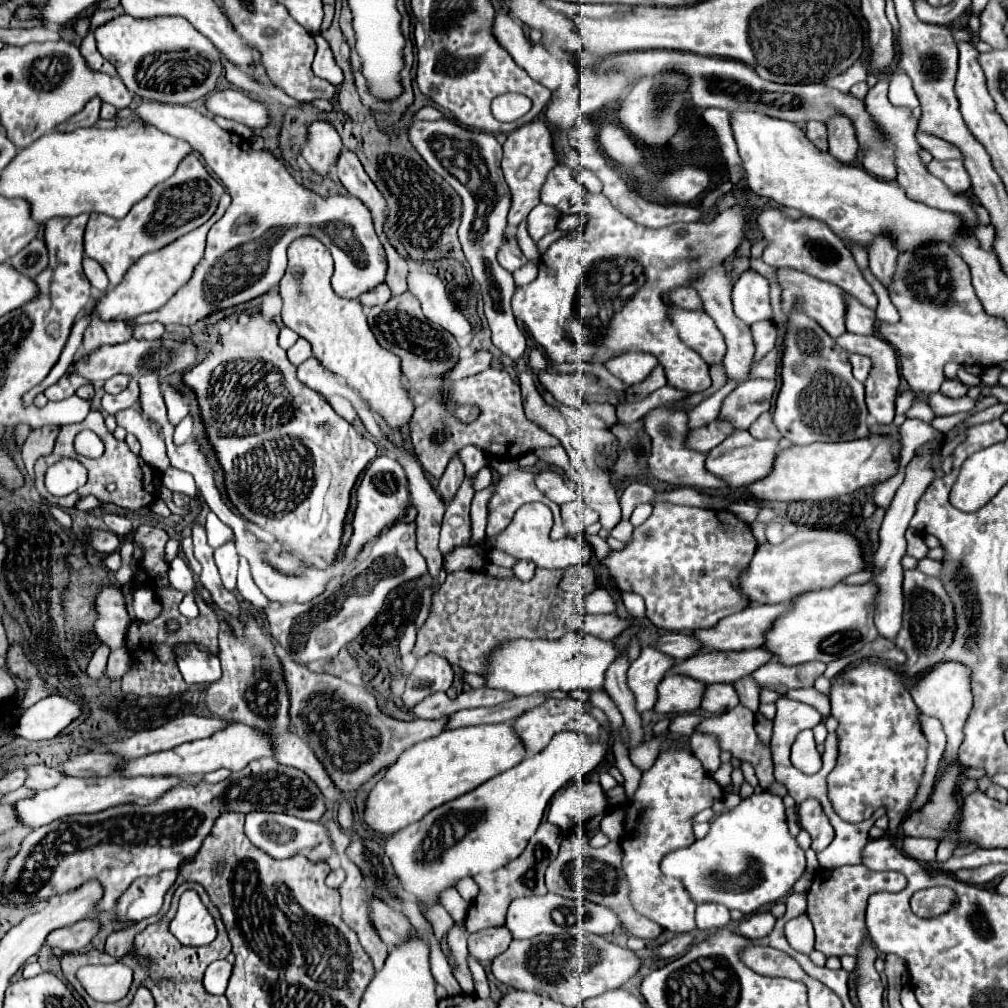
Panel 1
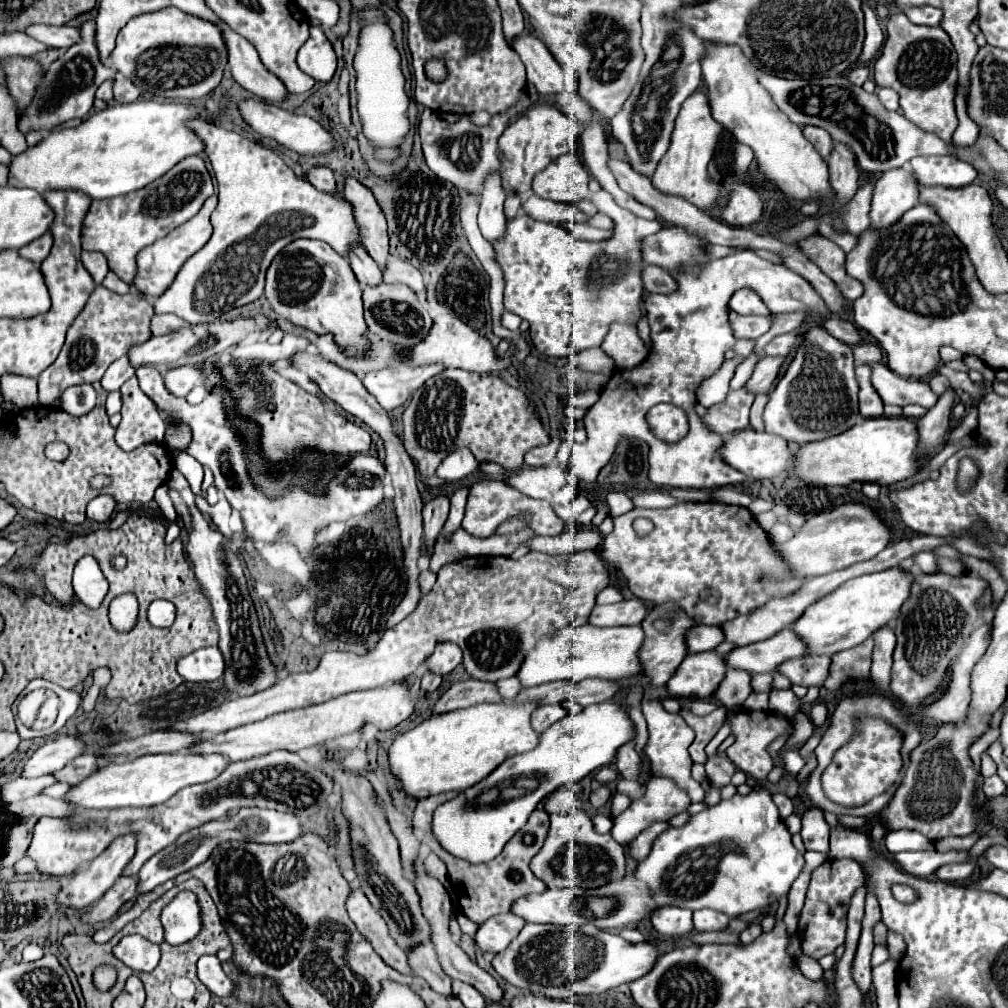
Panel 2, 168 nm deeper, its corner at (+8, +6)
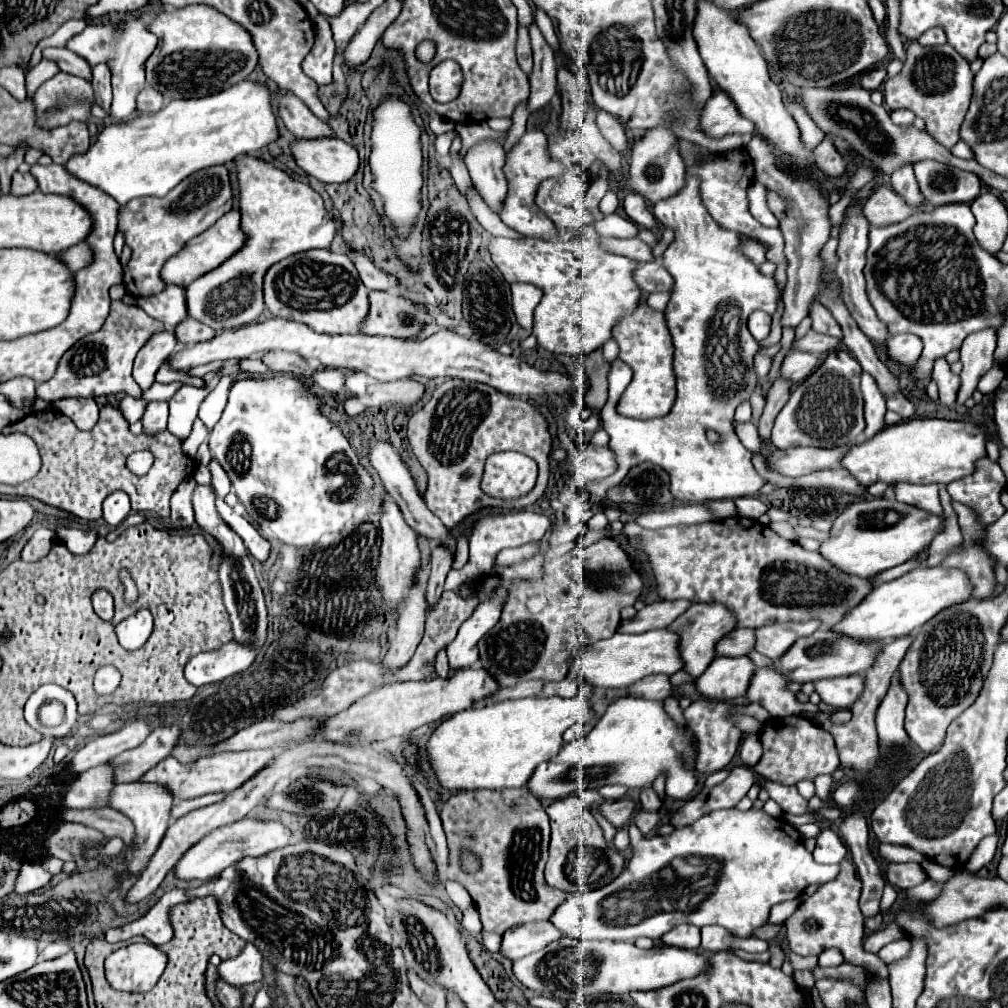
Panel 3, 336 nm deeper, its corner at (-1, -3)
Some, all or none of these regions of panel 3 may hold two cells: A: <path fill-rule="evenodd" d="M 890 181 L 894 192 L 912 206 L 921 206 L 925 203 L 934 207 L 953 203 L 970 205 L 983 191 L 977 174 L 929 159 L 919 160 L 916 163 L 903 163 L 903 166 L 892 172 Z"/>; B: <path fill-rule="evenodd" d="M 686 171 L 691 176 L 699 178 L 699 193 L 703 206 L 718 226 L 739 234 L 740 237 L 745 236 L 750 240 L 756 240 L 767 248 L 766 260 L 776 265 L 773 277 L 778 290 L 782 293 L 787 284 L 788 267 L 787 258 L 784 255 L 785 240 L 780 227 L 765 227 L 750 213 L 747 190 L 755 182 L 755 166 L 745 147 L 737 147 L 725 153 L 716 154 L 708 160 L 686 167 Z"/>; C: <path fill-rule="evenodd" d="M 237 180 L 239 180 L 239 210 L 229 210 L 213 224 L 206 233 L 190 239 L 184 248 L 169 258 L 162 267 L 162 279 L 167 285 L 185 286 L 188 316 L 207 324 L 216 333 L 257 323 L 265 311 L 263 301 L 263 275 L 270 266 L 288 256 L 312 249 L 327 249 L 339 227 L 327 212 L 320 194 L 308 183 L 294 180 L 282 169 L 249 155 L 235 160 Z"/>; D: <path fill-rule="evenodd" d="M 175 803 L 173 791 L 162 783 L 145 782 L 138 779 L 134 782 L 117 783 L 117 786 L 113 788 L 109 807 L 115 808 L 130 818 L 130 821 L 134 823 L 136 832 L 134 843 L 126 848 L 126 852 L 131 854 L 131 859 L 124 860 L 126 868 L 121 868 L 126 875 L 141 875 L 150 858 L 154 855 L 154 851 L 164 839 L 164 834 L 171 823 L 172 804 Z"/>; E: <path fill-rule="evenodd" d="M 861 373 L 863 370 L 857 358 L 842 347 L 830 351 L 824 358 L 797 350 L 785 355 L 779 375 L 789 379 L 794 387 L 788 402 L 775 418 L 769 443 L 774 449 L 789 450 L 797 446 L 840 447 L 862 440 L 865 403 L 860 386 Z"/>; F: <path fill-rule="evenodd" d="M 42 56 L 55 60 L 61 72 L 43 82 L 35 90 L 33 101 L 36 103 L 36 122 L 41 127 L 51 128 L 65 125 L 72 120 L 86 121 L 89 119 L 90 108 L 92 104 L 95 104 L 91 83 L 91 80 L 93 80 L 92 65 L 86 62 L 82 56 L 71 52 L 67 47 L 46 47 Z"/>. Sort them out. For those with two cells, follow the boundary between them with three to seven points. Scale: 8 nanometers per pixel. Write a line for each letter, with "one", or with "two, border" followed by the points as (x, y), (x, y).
A: two, border (913, 163), (912, 171), (915, 182), (925, 202)
B: one
C: two, border (240, 210), (240, 226), (248, 236), (242, 248), (216, 268), (194, 279), (185, 287)
D: one
E: two, border (822, 357), (820, 365), (794, 386)
F: two, border (61, 72), (72, 73), (90, 82)

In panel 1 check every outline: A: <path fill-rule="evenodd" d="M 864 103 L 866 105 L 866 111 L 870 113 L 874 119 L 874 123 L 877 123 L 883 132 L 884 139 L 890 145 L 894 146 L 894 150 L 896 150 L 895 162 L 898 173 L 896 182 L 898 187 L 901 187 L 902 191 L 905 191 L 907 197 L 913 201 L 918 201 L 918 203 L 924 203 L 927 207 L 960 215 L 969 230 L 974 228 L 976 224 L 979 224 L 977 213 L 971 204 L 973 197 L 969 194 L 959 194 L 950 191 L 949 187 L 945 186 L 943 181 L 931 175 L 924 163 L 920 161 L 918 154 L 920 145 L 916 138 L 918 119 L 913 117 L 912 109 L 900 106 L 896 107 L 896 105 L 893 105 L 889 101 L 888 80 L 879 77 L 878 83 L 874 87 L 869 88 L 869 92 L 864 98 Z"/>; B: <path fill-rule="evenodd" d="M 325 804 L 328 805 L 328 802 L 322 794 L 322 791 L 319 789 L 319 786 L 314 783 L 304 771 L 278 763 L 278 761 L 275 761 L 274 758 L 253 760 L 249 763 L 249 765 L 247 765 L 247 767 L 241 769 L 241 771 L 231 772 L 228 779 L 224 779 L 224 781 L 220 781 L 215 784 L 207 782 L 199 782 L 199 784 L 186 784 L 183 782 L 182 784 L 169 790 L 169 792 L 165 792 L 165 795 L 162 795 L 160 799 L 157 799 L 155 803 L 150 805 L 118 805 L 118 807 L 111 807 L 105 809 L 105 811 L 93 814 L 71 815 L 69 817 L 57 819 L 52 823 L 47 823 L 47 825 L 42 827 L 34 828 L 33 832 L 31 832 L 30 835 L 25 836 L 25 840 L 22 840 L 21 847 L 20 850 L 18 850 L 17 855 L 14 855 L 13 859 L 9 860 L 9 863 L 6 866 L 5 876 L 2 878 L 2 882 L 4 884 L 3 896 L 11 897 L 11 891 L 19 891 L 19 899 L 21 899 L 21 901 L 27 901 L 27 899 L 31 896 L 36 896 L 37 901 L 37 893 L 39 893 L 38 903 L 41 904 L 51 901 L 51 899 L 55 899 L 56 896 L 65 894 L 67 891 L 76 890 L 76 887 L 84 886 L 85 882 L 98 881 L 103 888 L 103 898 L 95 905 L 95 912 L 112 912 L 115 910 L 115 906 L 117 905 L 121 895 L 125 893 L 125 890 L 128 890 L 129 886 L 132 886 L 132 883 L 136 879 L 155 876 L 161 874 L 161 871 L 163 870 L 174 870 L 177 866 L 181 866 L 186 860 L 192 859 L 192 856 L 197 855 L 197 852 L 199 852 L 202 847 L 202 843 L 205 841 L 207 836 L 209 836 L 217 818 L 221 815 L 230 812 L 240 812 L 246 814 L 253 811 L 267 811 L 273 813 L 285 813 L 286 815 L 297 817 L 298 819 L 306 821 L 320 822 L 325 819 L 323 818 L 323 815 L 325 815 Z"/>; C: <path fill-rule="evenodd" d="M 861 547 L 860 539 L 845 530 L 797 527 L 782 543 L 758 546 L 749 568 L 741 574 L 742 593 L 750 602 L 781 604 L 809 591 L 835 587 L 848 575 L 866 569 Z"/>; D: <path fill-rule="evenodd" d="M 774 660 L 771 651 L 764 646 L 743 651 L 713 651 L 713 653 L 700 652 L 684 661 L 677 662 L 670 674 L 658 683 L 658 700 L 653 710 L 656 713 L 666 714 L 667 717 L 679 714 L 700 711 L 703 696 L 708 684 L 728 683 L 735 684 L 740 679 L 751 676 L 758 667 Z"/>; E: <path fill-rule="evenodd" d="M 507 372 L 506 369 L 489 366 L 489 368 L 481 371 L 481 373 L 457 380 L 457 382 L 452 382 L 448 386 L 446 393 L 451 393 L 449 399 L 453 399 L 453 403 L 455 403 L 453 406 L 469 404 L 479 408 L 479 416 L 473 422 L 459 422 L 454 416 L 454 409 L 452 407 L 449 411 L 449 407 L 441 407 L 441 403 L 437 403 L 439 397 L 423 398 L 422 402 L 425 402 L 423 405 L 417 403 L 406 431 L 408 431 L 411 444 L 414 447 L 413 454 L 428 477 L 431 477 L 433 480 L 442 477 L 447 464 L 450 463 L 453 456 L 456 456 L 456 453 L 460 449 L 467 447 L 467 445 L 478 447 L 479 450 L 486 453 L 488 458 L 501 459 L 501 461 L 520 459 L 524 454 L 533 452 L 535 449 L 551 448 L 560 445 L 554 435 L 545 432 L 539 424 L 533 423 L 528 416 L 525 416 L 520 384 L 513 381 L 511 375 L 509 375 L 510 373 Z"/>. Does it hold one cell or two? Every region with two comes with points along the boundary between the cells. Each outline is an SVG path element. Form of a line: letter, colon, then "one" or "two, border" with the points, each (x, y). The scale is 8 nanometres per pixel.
A: one
B: one
C: one
D: two, border (670, 674), (686, 674), (707, 684)
E: one

